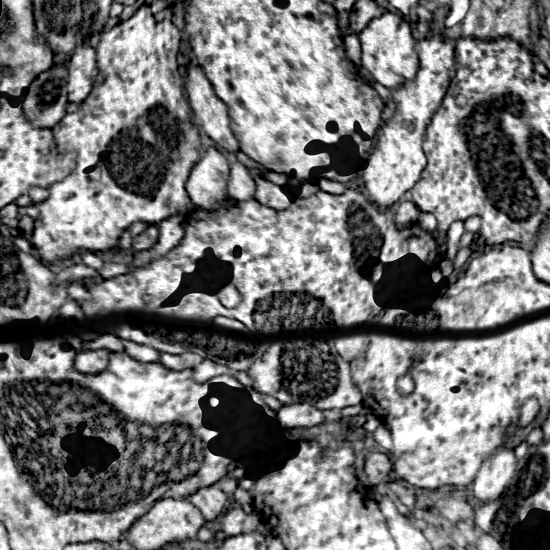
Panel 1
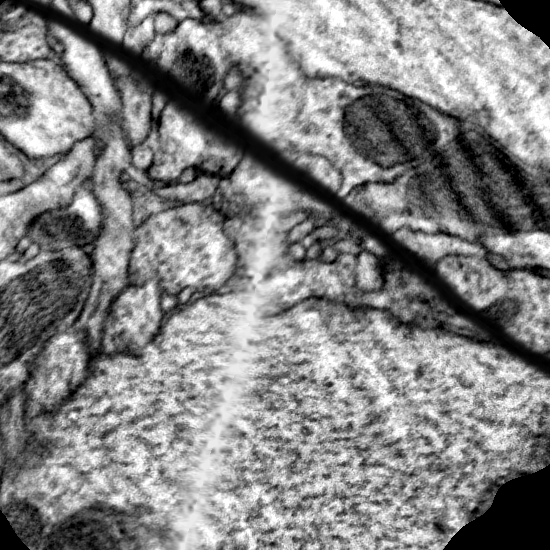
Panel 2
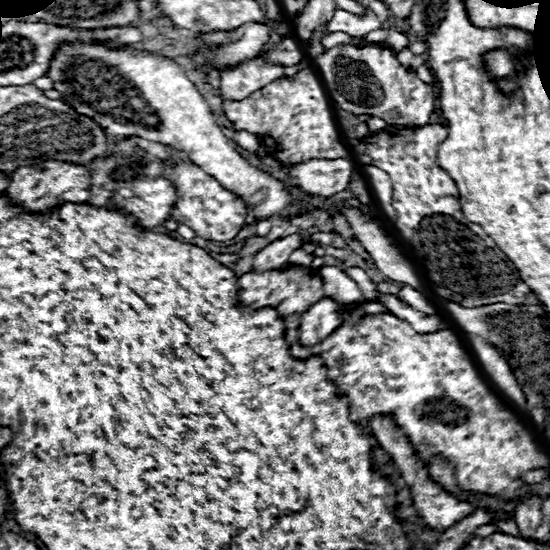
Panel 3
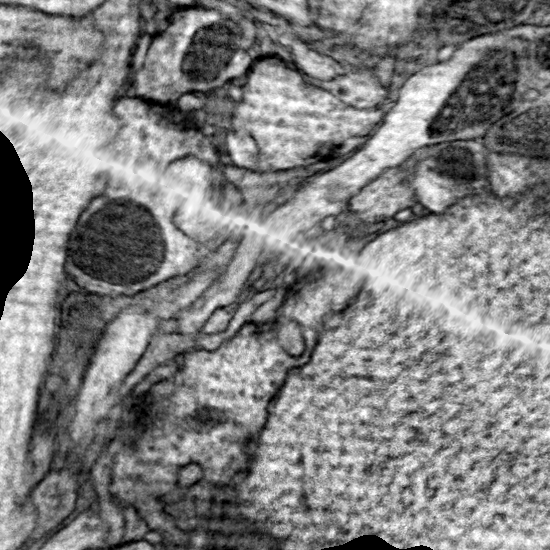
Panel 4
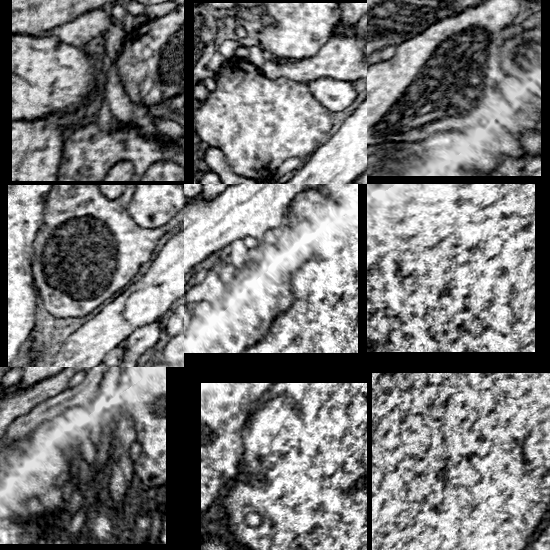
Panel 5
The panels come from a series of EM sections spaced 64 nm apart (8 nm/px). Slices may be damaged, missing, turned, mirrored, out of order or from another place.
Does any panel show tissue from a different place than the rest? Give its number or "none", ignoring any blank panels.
1

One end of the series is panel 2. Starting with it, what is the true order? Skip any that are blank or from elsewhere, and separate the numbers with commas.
2, 3, 4, 5

